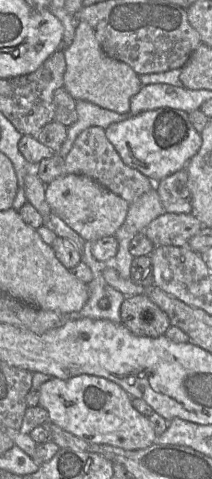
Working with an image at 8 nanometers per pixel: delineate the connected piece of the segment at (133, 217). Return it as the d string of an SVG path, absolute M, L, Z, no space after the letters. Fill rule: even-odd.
M154 187L129 203L125 221L115 232L114 237L118 241L124 238L132 239L143 232L151 221L164 213L159 194Z

